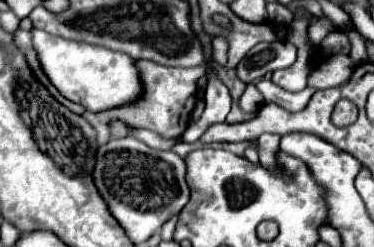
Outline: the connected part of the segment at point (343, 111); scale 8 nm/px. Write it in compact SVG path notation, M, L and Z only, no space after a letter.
M343 99L341 100L341 104L336 104L331 115L331 121L338 127L346 127L352 125L352 123L356 121L356 117L358 117L358 109L356 109L356 105Z

